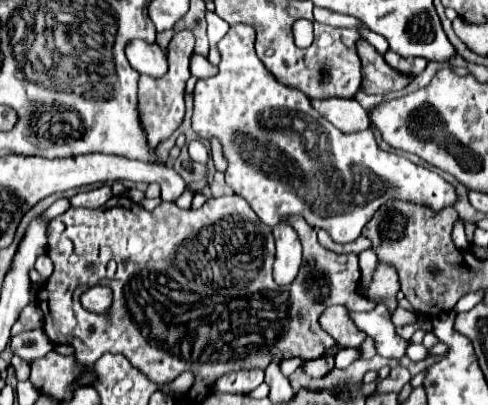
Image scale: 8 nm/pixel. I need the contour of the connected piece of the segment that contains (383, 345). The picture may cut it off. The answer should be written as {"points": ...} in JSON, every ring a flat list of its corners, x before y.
{"points":[[379,303,375,311,367,311,367,313,349,311,349,317,361,331,365,331,369,337,373,337,373,341,377,345,377,353,381,357,399,359,405,355,407,341,395,333,395,327,391,323,391,313,385,303]]}

